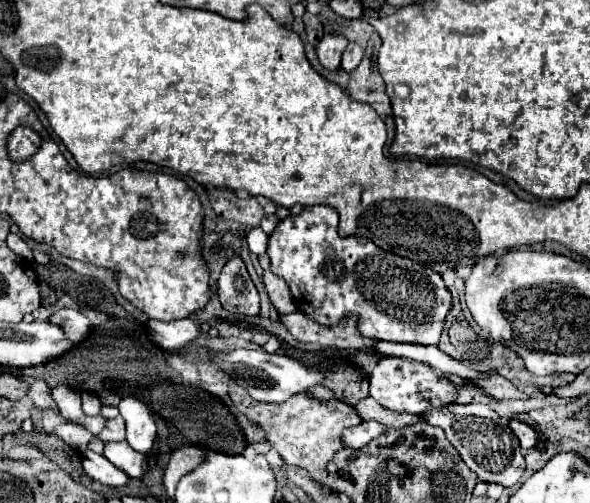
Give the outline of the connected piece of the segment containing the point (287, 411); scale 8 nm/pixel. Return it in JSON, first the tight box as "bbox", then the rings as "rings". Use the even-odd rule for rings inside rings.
{"bbox":[228,385,362,487],"rings":[[[230,385],[228,395],[230,395],[232,403],[236,405],[236,409],[240,413],[244,413],[252,423],[256,423],[264,431],[264,439],[280,453],[280,457],[286,463],[308,471],[312,481],[320,487],[328,485],[328,481],[326,481],[328,461],[334,457],[334,453],[338,449],[344,447],[342,445],[342,431],[348,427],[354,427],[362,421],[354,407],[344,405],[342,401],[336,401],[336,399],[322,403],[308,393],[300,393],[296,397],[290,397],[286,403],[280,403],[280,405],[254,401],[244,389],[240,389],[240,385]]]}

